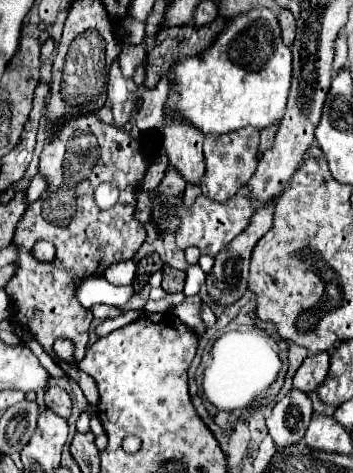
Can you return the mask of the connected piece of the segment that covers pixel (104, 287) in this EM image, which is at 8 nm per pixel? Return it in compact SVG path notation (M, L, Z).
M95 274L95 278L83 278L83 282L79 282L75 296L85 308L91 308L93 304L99 304L99 302L111 304L111 306L123 306L133 296L133 286L131 284L113 286L105 280L105 276Z

